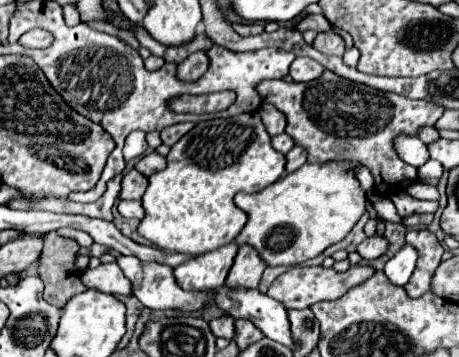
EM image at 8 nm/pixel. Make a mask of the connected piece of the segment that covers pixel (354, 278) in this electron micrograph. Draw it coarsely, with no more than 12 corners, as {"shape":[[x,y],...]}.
{"shape":[[294,266],[266,294],[284,308],[336,300],[374,270]]}

